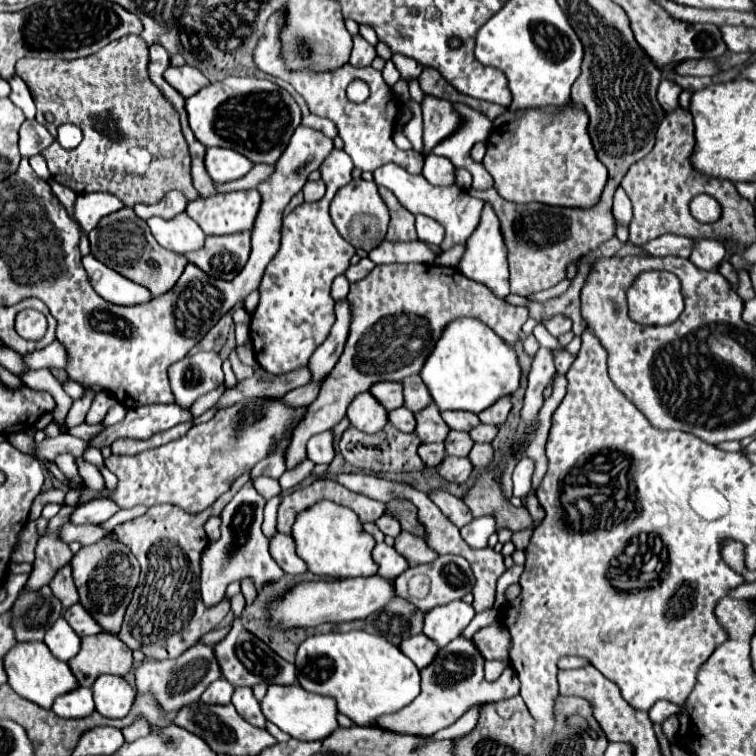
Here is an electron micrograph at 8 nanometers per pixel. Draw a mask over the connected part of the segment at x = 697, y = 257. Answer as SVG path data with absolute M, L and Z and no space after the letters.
M696 239L692 245L692 255L690 261L700 267L700 269L716 269L720 265L720 261L726 257L726 249L724 245L720 245L718 241L708 241L708 239Z

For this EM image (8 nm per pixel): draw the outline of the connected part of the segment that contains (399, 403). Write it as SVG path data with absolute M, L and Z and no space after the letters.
M376 383L372 385L370 389L376 399L388 409L388 411L394 411L398 407L404 407L404 393L402 393L402 383Z

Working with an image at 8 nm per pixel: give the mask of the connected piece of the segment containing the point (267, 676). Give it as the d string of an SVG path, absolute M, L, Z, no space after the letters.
M242 593L235 595L231 600L231 610L236 619L232 625L232 631L228 633L226 639L222 639L216 645L216 657L220 661L222 675L234 685L234 687L254 687L258 683L266 685L292 685L296 683L296 667L282 657L278 657L264 641L260 641L256 635L252 635L248 629L242 627L240 614L243 611L246 601Z

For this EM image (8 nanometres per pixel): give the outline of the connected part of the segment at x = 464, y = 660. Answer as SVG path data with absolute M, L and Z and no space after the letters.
M458 637L450 645L440 649L440 655L420 671L422 675L422 693L402 711L388 717L380 717L380 727L394 729L398 733L416 733L416 735L434 735L436 731L452 725L468 707L484 701L500 701L514 697L516 691L504 691L504 687L490 685L484 679L484 657L478 651L476 643L466 637Z

